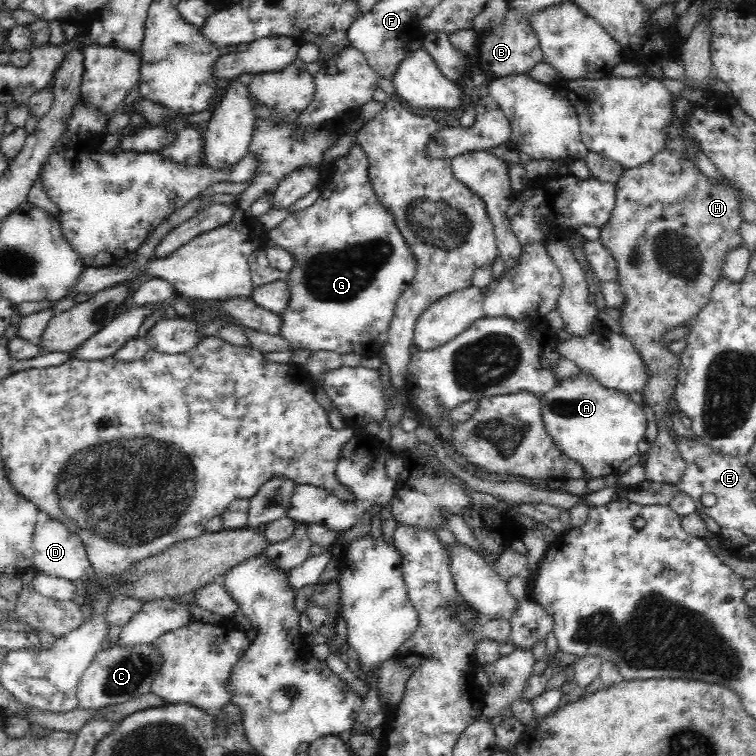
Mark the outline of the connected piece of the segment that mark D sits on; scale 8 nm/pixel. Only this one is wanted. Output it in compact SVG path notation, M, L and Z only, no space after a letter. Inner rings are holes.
M38 522L34 529L33 547L36 571L74 582L85 579L89 560L84 543L60 522Z

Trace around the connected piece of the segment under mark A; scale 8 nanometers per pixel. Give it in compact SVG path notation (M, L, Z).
M582 373L576 380L560 380L542 400L542 421L556 447L583 468L586 480L619 476L624 460L639 453L638 443L644 436L648 420L628 394L601 386L592 376Z

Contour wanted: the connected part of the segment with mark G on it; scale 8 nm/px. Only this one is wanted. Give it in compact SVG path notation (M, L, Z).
M357 141L350 145L349 152L346 155L336 158L332 163L334 164L332 176L330 176L330 180L323 182L323 188L315 202L302 210L288 214L280 224L268 230L270 244L287 250L295 260L294 268L289 272L286 280L291 298L281 315L283 318L281 335L282 338L285 338L294 348L310 350L312 353L316 351L334 351L342 355L352 354L352 352L354 352L354 354L360 354L363 358L376 358L380 356L381 351L386 346L389 337L388 329L398 298L400 298L402 292L411 286L410 282L412 282L414 276L416 276L416 259L408 243L404 240L400 229L396 226L394 217L390 214L390 211L379 202L371 183L368 181L368 159L366 153L362 150L362 147Z

